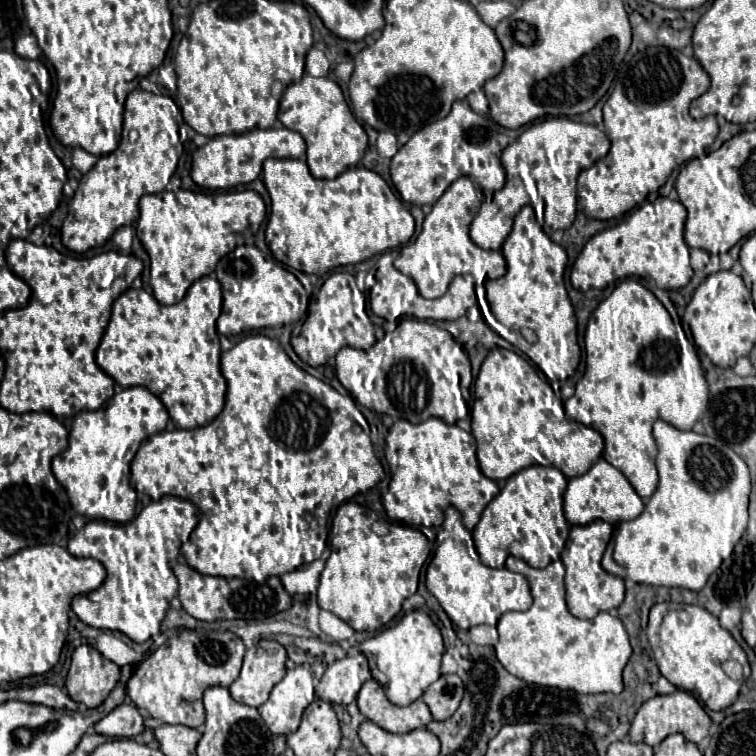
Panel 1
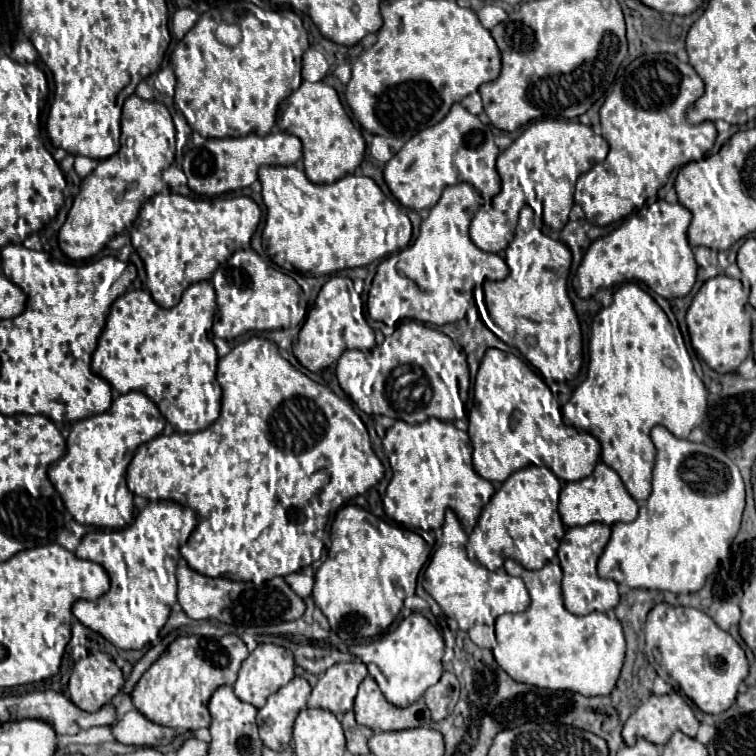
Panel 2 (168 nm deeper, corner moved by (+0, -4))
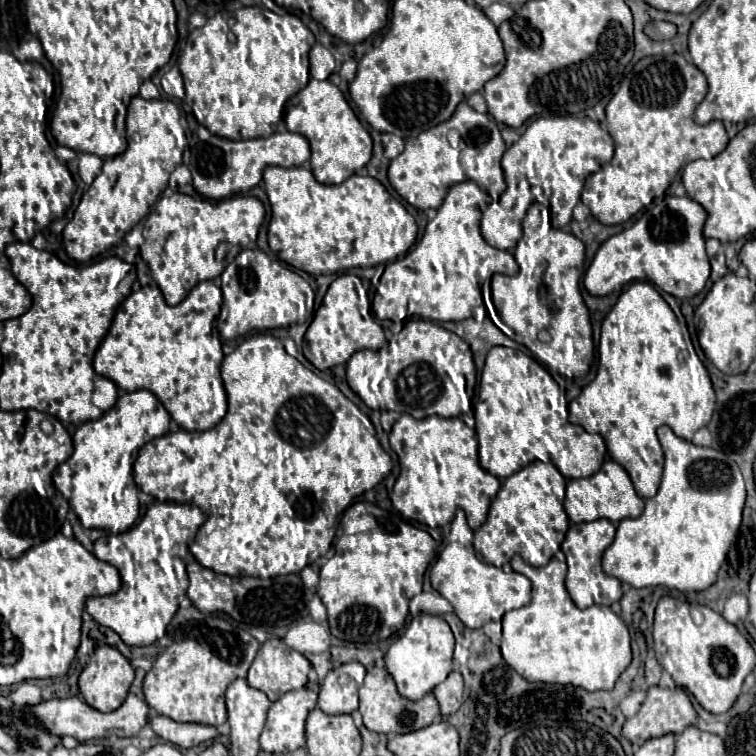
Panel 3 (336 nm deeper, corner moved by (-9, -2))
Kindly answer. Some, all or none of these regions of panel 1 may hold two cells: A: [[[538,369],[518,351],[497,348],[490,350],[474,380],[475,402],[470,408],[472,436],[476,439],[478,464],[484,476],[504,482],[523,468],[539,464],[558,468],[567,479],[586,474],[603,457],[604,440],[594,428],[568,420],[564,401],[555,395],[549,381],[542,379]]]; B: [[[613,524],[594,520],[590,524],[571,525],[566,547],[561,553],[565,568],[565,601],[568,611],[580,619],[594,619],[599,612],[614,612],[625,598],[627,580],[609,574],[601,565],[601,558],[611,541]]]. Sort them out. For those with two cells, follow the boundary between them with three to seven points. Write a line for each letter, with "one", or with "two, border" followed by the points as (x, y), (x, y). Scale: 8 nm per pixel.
A: one
B: one

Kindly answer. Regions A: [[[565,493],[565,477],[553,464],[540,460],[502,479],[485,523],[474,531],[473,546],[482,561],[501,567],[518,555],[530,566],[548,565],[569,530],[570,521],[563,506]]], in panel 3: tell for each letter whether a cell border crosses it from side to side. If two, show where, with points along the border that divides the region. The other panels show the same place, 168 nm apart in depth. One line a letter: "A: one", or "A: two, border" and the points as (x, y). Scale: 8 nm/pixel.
A: one

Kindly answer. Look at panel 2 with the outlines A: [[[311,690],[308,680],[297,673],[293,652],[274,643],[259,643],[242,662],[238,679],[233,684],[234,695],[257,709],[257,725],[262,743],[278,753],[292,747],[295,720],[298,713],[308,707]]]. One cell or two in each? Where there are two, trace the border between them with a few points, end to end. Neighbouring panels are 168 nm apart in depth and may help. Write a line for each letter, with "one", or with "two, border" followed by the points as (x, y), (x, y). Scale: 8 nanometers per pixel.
A: two, border (296, 672), (276, 690), (257, 709)

